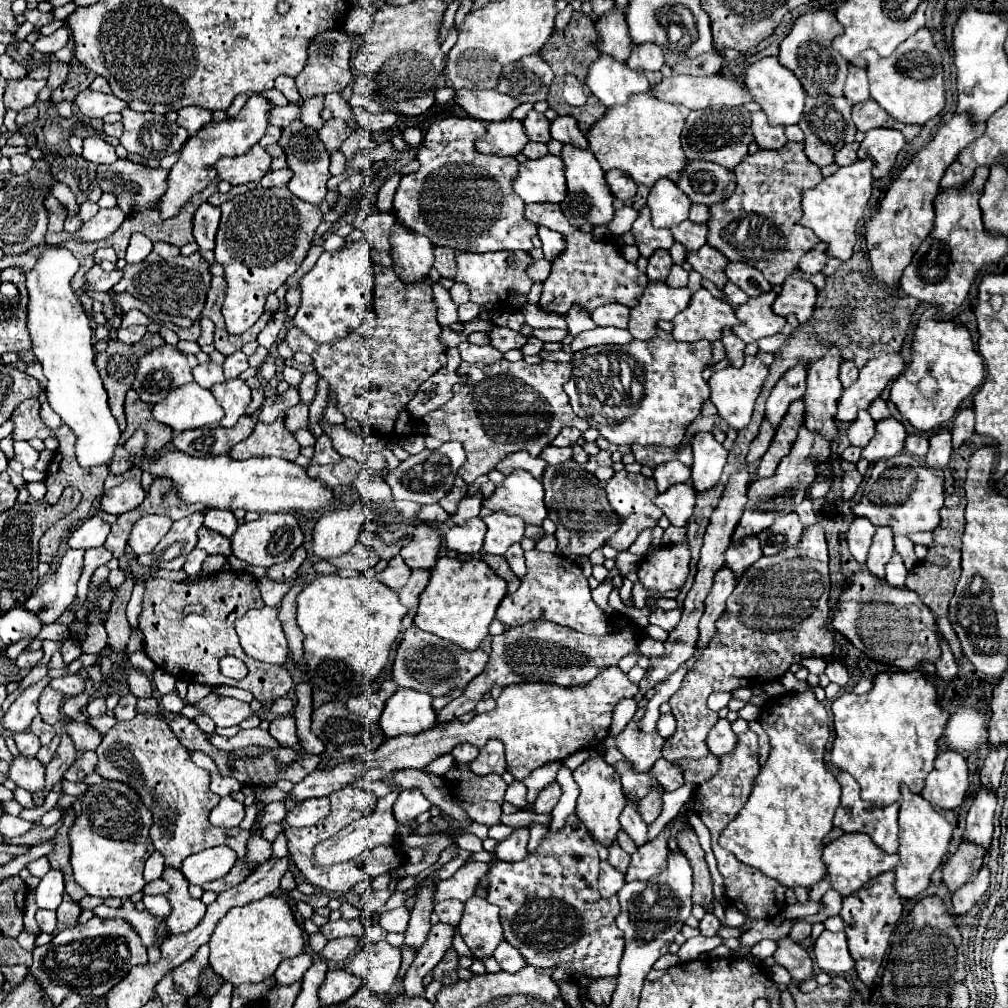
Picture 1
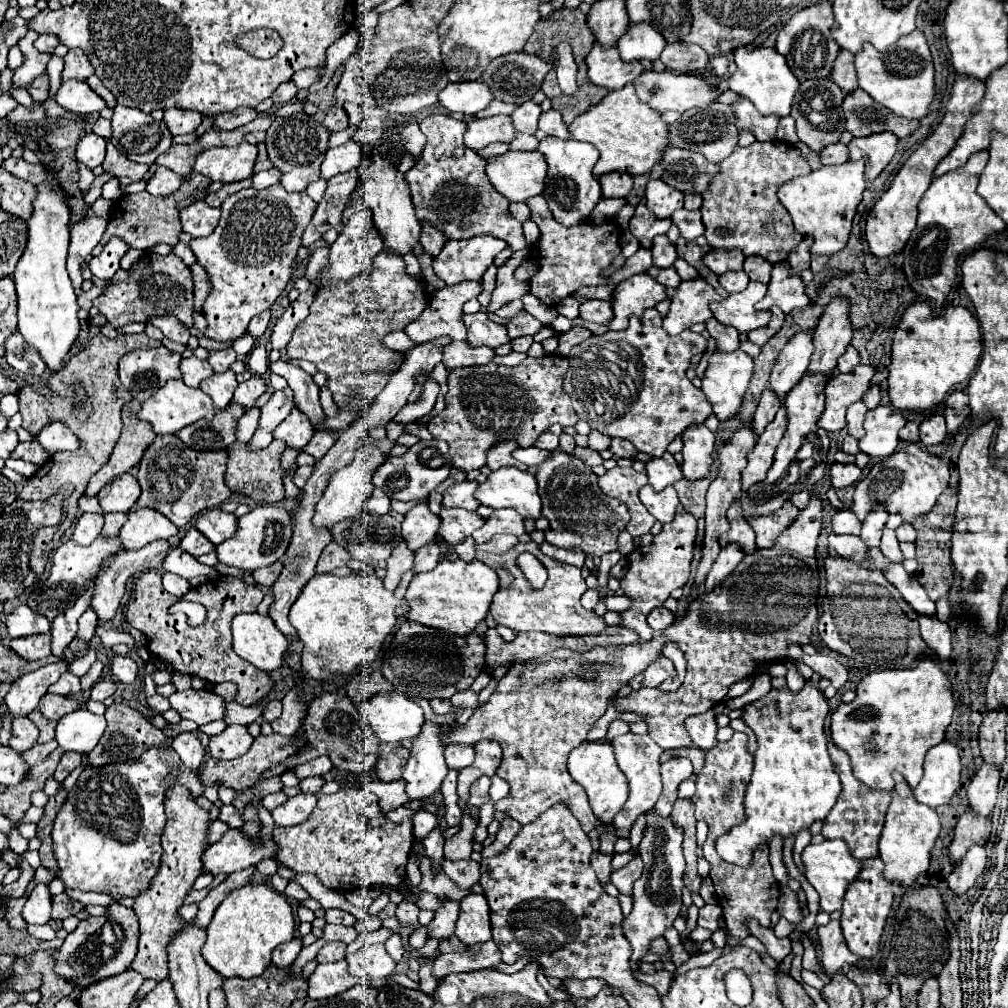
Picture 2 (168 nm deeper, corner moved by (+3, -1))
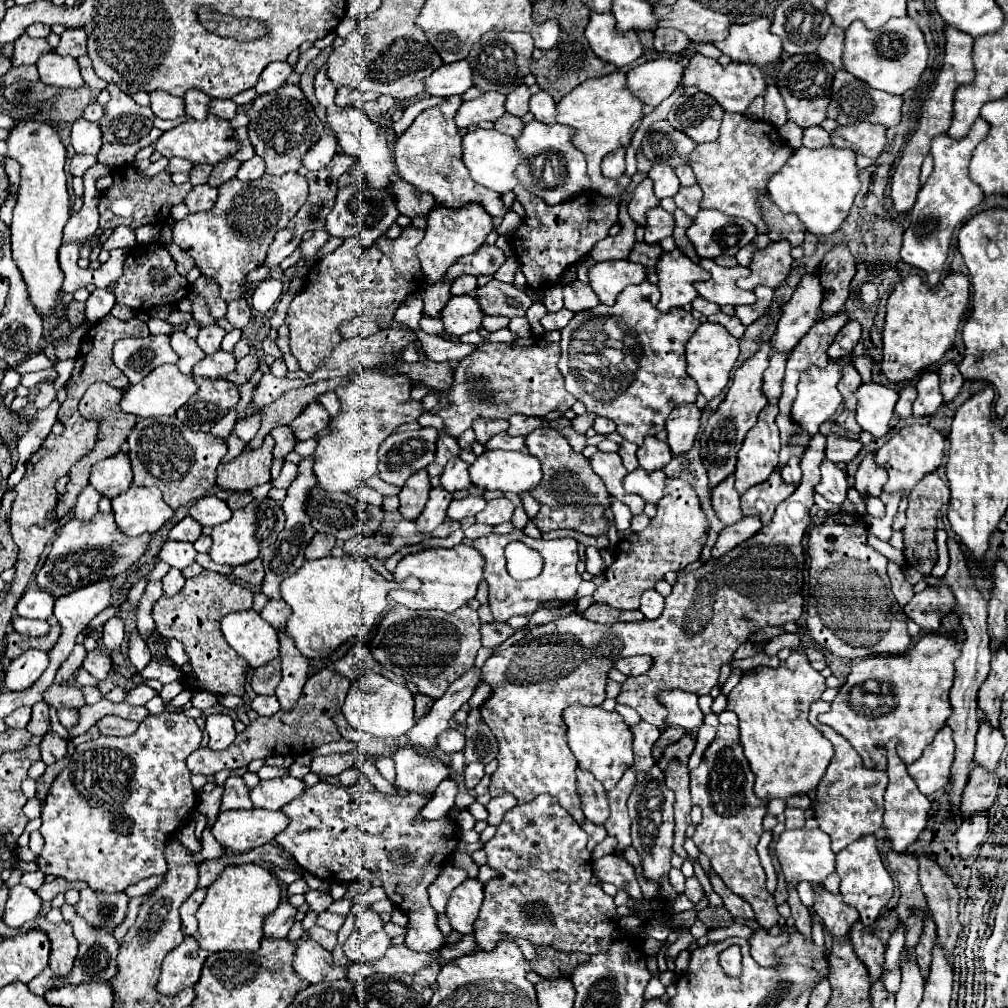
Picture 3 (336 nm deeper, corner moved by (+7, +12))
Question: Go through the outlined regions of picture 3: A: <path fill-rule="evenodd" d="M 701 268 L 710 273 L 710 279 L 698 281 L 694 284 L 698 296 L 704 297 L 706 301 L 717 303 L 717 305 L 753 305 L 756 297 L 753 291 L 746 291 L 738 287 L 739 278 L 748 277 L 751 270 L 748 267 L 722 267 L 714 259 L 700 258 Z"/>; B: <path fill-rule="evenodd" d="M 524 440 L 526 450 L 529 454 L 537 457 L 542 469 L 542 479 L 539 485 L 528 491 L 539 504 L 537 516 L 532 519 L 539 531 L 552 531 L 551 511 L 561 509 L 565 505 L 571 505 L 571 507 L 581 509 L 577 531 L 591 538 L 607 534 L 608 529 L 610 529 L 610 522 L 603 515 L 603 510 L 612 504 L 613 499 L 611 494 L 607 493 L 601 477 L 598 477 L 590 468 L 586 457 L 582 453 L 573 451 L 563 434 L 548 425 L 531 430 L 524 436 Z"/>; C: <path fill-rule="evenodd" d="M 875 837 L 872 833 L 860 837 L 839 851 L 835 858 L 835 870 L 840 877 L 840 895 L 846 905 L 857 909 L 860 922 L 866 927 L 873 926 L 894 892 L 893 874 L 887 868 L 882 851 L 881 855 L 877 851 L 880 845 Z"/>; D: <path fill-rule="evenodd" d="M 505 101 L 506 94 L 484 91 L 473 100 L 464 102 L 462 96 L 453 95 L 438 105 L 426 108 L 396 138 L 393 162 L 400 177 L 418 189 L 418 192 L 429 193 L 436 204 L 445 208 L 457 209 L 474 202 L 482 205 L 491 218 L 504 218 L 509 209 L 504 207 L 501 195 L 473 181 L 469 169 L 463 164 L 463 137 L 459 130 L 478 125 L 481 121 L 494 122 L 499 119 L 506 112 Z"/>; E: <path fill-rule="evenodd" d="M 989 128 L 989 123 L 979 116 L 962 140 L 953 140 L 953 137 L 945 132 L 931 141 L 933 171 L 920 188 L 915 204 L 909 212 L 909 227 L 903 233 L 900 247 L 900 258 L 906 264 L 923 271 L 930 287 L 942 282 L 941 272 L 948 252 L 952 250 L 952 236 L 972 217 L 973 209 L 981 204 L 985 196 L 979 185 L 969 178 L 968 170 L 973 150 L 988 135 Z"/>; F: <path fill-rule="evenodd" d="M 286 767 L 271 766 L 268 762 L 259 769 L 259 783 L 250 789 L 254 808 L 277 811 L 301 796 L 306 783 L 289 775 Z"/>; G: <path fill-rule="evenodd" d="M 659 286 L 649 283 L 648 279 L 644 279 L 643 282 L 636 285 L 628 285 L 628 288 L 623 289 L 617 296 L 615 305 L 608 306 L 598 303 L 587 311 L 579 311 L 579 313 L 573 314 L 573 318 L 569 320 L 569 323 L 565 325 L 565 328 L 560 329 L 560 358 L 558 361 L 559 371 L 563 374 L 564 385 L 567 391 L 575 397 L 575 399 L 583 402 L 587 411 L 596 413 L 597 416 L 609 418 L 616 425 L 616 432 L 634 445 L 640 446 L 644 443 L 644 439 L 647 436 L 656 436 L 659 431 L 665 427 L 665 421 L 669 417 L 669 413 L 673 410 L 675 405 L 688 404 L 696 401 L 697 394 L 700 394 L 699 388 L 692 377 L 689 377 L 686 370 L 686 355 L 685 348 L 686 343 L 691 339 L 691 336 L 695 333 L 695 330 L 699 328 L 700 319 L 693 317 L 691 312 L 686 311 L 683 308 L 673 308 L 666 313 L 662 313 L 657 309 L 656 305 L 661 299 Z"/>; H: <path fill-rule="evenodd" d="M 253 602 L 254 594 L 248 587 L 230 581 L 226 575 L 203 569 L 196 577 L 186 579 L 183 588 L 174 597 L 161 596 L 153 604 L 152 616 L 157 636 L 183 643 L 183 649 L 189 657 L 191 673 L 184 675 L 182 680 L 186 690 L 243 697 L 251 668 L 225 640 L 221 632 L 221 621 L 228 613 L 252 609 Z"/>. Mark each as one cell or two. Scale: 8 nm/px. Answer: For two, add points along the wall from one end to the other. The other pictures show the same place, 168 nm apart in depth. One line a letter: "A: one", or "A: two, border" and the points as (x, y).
A: one
B: one
C: one
D: two, border (463, 101), (453, 117), (454, 123), (459, 128)
E: one
F: two, border (288, 774), (274, 777), (260, 780)
G: one
H: one

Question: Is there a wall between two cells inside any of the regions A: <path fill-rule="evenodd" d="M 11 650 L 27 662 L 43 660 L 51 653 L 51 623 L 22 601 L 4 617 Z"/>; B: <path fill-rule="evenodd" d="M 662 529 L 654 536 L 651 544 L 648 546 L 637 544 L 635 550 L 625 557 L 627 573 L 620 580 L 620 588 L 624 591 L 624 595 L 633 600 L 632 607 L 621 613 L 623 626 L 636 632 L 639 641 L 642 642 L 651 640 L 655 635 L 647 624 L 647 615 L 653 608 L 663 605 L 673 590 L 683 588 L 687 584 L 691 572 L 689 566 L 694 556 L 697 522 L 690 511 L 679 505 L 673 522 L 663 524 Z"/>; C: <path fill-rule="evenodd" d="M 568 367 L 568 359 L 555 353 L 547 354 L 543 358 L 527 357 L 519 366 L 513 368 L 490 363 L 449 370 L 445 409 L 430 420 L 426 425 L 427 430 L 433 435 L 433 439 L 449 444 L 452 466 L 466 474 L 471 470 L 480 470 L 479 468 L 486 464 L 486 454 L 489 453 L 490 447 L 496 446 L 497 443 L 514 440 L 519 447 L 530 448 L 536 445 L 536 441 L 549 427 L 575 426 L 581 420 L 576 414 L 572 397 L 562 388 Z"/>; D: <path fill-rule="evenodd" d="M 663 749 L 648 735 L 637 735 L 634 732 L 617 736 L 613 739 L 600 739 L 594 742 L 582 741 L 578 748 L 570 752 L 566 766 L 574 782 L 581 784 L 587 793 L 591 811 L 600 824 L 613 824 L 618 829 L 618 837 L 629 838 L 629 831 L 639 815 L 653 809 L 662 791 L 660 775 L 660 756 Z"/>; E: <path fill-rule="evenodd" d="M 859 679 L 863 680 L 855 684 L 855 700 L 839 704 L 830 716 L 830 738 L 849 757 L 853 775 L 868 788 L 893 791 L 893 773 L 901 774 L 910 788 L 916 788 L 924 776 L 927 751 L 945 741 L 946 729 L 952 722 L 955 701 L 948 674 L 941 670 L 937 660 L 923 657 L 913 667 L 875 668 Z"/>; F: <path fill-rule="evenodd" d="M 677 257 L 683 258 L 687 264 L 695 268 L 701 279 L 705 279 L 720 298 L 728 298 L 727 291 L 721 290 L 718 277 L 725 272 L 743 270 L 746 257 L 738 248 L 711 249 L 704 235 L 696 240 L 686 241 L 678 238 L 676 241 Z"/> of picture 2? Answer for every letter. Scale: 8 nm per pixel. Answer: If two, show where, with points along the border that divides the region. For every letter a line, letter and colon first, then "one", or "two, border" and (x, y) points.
A: two, border (49, 633), (36, 633), (9, 639)
B: one
C: one
D: two, border (611, 739), (609, 743), (614, 759), (627, 782), (626, 799), (612, 819), (613, 823)
E: one
F: two, border (712, 249), (704, 257), (703, 263), (718, 276)

